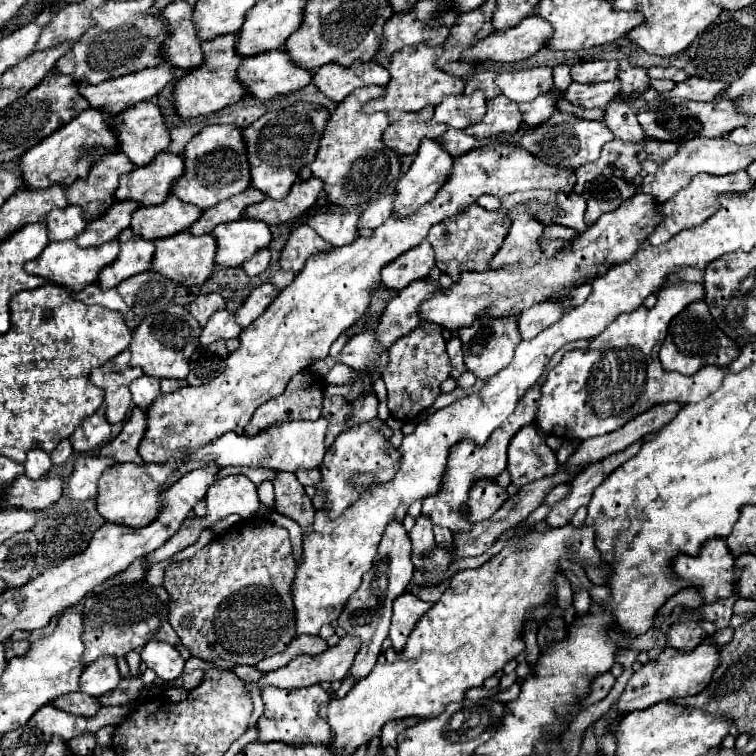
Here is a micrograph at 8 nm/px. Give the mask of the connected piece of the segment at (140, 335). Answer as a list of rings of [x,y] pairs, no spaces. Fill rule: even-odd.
[[[169,305],[161,313],[153,313],[145,317],[133,333],[131,365],[141,367],[147,375],[157,379],[185,379],[189,373],[189,359],[199,345],[201,325],[183,305]]]

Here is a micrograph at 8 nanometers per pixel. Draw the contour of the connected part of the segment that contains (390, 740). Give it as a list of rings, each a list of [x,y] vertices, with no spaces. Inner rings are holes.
[[[415,717],[389,721],[389,723],[383,727],[383,731],[381,731],[381,747],[383,747],[383,749],[385,749],[385,747],[397,749],[397,735],[399,735],[403,729],[407,729],[407,727],[415,725],[415,723],[419,723],[419,719],[415,719]]]

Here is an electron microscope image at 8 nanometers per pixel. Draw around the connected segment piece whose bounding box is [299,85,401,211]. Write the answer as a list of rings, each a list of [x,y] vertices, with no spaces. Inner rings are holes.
[[[361,87],[345,97],[333,111],[323,143],[319,145],[319,155],[313,163],[299,171],[301,179],[319,177],[325,183],[325,193],[331,203],[345,205],[347,209],[361,209],[361,201],[391,195],[401,177],[401,157],[397,151],[385,145],[383,133],[389,127],[387,113],[363,113],[363,105],[375,97],[381,97],[383,87]]]

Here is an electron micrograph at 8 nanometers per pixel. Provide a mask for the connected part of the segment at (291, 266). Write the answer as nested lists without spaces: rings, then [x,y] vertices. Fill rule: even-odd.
[[[301,225],[291,233],[285,249],[281,251],[281,269],[299,273],[311,255],[325,253],[327,249],[331,249],[331,243],[321,239],[309,225]]]

